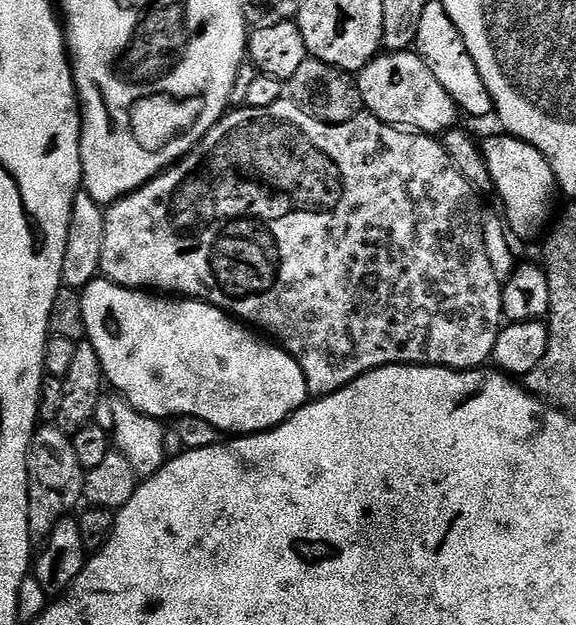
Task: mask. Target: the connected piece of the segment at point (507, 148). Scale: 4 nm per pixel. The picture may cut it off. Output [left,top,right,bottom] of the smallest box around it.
[481,137,560,239]

